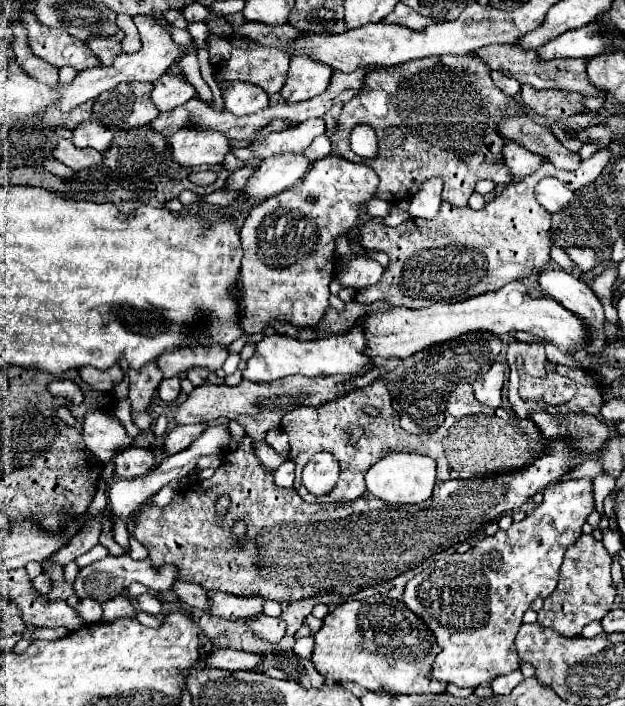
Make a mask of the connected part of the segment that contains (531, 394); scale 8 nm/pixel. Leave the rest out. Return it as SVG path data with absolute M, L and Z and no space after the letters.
M521 360L518 364L521 376L519 394L523 400L541 400L547 406L559 406L575 396L577 386L571 378L557 374L555 370L549 370L545 378L533 378L523 372Z

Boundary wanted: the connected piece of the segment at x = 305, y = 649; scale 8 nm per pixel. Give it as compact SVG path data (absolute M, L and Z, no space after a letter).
M307 636L307 638L299 638L293 646L293 652L299 656L299 658L309 658L311 656L311 650L313 650L313 638Z

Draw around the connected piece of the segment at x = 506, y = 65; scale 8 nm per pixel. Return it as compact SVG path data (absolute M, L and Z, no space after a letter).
M483 46L479 50L473 52L475 58L481 58L487 62L487 66L491 70L497 70L509 78L515 78L521 84L531 84L537 90L543 88L559 88L559 90L567 90L567 92L579 92L583 96L607 96L603 90L595 88L593 84L589 84L587 78L587 58L553 58L553 60L541 60L539 54L535 50L515 50L515 46Z

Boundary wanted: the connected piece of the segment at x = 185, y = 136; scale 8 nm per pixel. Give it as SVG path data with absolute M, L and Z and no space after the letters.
M183 128L169 138L173 160L183 166L199 166L199 164L221 164L225 154L231 150L231 144L219 132L197 132L191 128Z

